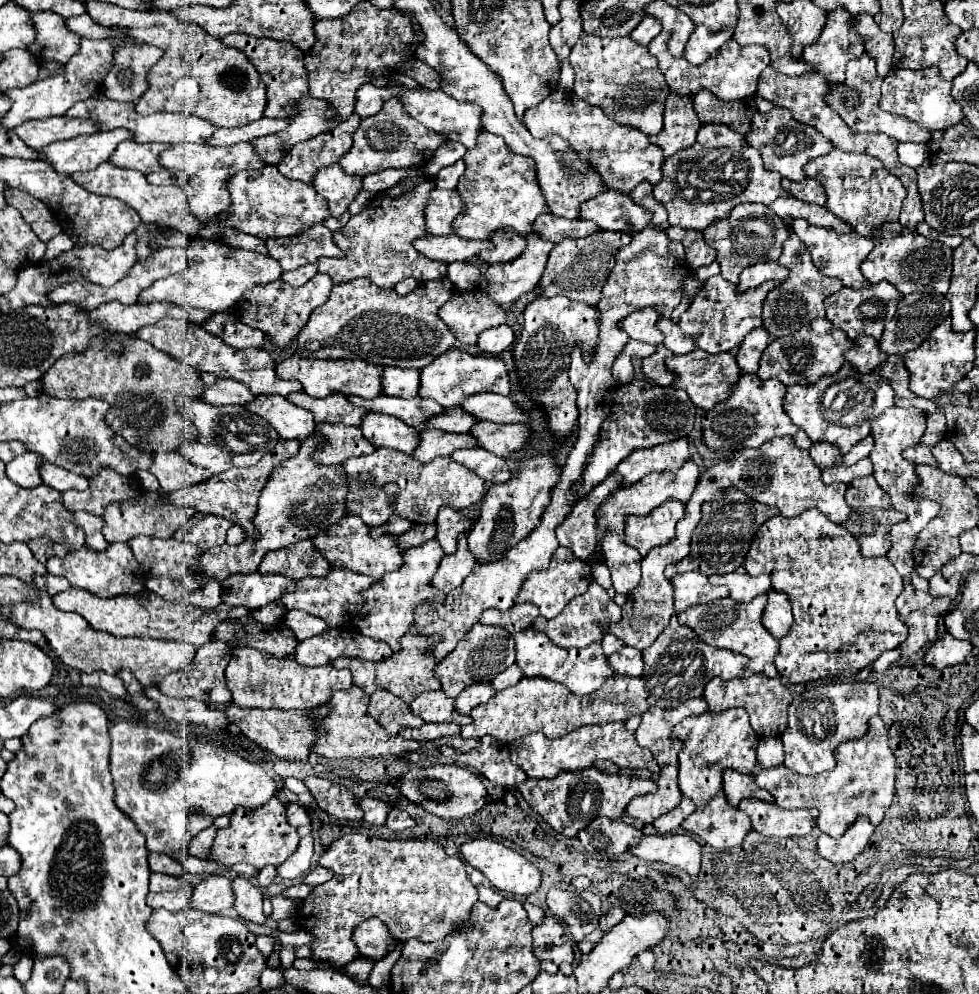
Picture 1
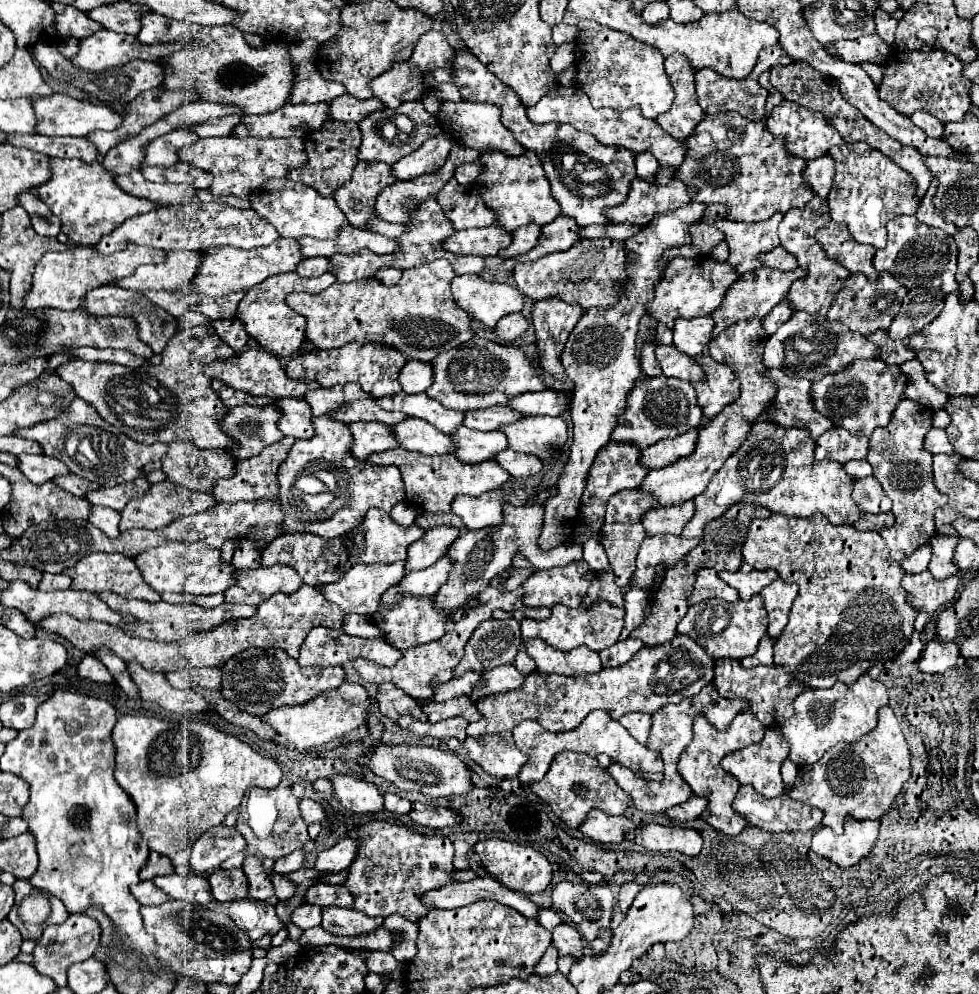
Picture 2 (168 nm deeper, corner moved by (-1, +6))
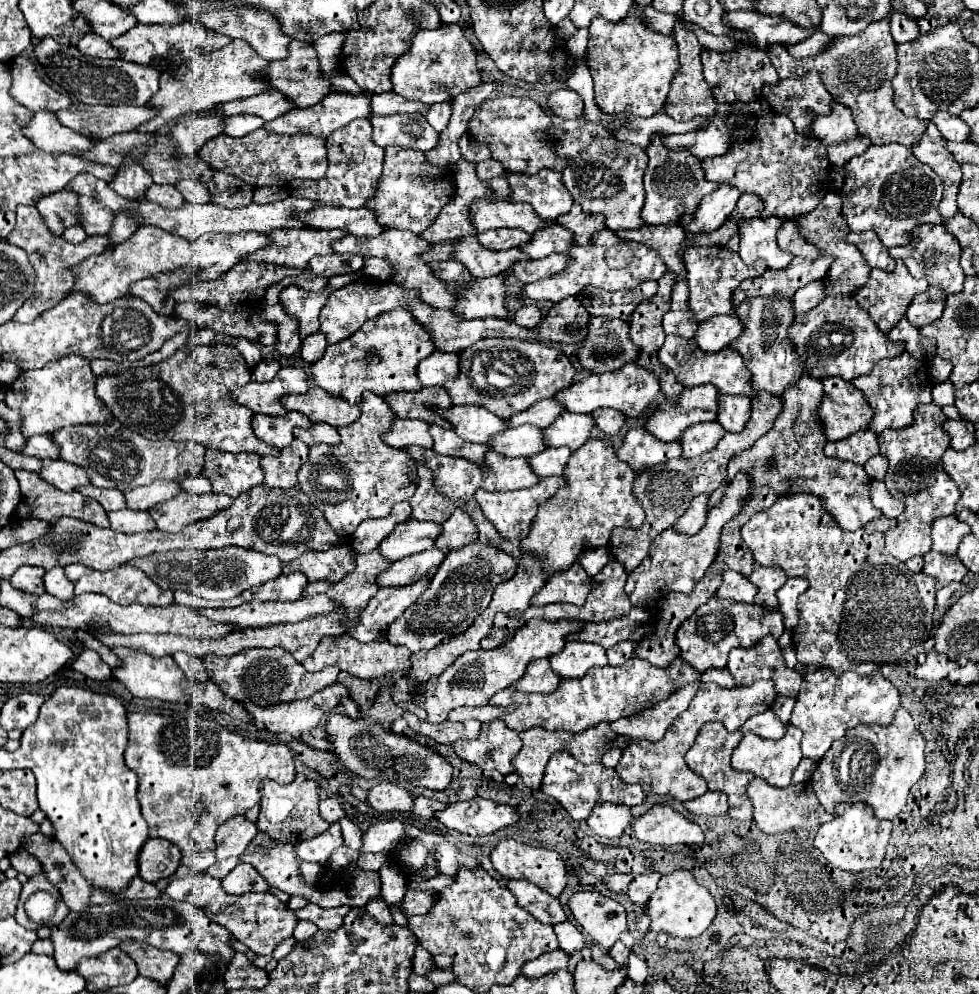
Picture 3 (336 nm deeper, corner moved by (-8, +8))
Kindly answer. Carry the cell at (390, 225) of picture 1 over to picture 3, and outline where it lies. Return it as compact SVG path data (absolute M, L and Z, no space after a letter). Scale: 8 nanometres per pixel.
M472 234L464 236L456 242L436 242L432 246L434 248L430 248L428 254L424 254L424 258L428 262L440 262L440 260L446 260L446 258L454 256L456 260L460 260L468 268L468 272L474 278L488 278L488 276L494 276L494 274L502 274L514 262L528 258L518 248L506 250L506 252L488 250L488 248L480 246L476 236L472 236Z

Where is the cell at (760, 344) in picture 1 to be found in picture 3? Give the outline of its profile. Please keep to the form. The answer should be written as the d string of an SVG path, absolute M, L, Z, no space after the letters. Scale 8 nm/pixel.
M810 282L792 296L794 314L806 314L824 300L824 282Z

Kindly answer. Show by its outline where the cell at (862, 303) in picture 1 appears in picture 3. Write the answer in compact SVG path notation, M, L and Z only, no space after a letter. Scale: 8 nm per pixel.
M896 260L896 270L894 272L882 272L878 268L872 268L870 278L866 282L866 286L862 286L854 298L858 300L858 306L862 306L870 318L876 322L878 330L882 330L882 334L888 334L888 330L906 314L906 308L910 306L912 298L920 292L924 292L928 288L926 280L916 280L908 268L904 266L902 260Z

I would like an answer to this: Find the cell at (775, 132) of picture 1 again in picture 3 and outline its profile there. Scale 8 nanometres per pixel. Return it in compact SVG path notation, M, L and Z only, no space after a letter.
M834 102L830 114L822 118L814 118L814 138L820 140L822 144L846 142L856 136L858 136L858 130L852 120L852 112L842 104Z

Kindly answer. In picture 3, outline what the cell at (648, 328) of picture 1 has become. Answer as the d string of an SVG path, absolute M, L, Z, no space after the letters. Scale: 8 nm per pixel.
M720 246L686 248L684 264L686 264L686 284L690 290L688 306L696 320L706 320L716 314L734 314L732 292L740 286L742 280L758 276L766 270L766 262L758 260L754 264L744 264L736 252L730 252L728 248L720 248Z

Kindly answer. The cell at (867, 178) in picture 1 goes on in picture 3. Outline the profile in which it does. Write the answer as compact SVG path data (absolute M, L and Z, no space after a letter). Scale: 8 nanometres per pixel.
M902 144L868 146L864 154L854 156L844 166L844 184L840 188L840 196L842 214L850 230L874 230L886 248L906 244L908 232L924 222L942 224L938 214L942 180L930 166L918 162L918 158L910 154L910 148Z

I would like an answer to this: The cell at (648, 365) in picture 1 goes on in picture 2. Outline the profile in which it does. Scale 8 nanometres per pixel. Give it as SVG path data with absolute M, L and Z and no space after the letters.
M657 346L655 358L663 368L665 376L675 376L687 382L703 382L703 368L695 362L695 358L679 352L675 346Z

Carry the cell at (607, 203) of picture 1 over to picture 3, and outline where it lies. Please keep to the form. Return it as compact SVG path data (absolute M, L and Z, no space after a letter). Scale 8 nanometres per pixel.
M662 134L652 138L652 146L646 150L648 154L648 172L644 174L644 188L646 200L642 208L644 224L674 224L682 214L692 214L702 196L714 192L718 188L716 182L708 182L704 178L704 170L700 168L700 160L694 158L690 152L680 150L672 152L666 150L660 142Z

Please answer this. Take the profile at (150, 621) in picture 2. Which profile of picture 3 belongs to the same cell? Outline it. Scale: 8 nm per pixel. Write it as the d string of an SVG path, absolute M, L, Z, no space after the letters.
M326 596L300 598L294 602L252 602L238 608L196 608L200 614L214 618L216 622L234 622L242 628L250 626L272 626L284 622L300 622L318 614L328 614L336 610L336 604Z

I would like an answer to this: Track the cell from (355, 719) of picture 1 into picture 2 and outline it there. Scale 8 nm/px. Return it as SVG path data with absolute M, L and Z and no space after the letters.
M343 682L337 688L325 690L319 696L315 696L313 700L299 704L299 706L283 706L283 708L275 708L271 712L267 712L263 716L263 722L271 724L271 728L293 748L297 750L309 750L309 748L317 748L323 746L335 738L343 738L345 734L349 734L353 728L359 728L361 724L367 722L365 712L369 712L369 698L367 692L361 684L349 684Z

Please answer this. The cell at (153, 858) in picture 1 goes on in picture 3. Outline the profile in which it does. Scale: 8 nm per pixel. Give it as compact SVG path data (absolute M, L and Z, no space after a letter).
M148 840L138 856L140 878L146 882L158 882L170 878L180 866L180 850L166 840Z

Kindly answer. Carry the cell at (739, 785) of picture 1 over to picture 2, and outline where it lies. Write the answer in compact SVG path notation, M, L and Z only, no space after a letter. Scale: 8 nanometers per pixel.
M767 728L767 732L765 732L765 736L763 736L761 742L745 746L745 748L741 748L737 752L727 754L721 760L721 766L727 772L731 772L739 780L739 784L749 784L759 794L763 794L767 798L775 798L775 796L779 796L779 794L785 792L785 784L781 780L781 764L787 758L787 750L789 750L789 742L781 734L781 730L779 728Z

